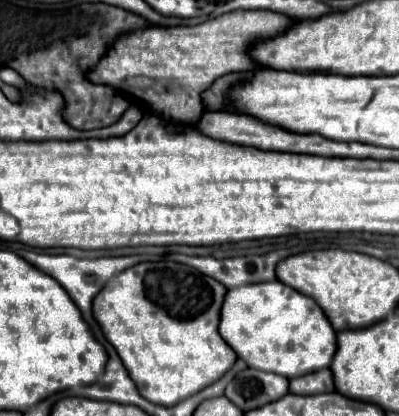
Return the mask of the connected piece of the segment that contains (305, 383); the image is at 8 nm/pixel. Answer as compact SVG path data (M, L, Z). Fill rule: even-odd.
M323 368L319 372L311 372L307 376L291 378L289 380L289 392L291 394L321 394L321 392L335 392L333 376L329 368Z

